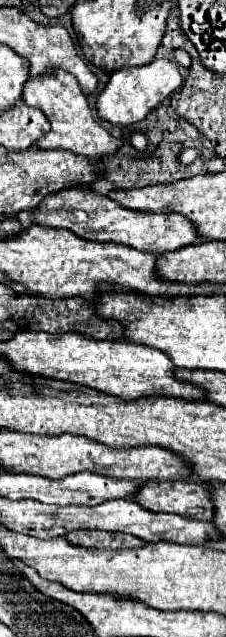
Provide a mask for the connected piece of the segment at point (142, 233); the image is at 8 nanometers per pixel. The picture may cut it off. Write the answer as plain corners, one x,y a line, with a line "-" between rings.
68,188
60,190
58,194
50,194
42,200
42,204
36,208
36,214
32,220
40,226
50,226
50,228
66,228
72,230
76,236
84,240
94,240
94,242
118,242
132,246
136,250
146,250
154,254
164,254
172,250
180,250
184,246
192,246
200,240
200,234
192,220
188,220
182,214
172,214
172,212
140,212
140,210
130,210
108,196
96,194
96,192
84,192
78,188

